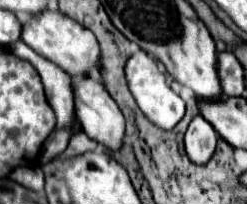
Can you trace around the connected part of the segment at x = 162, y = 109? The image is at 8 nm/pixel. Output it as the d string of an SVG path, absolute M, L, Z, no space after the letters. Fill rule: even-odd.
M139 49L135 55L129 57L129 61L125 65L125 75L127 75L129 89L139 105L139 109L145 113L145 117L149 121L153 121L161 129L173 129L183 119L185 101L167 85L165 75L157 69L157 61L153 57L149 57L145 51Z

